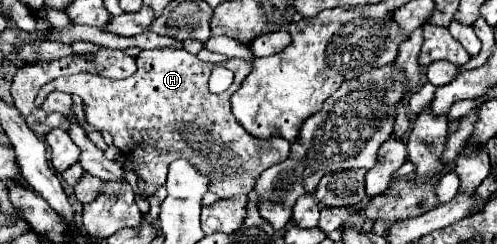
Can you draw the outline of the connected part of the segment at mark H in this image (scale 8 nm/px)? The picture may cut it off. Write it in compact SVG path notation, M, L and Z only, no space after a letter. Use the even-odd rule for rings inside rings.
M155 49L155 57L147 57L147 55L139 55L139 57L137 57L137 71L135 71L131 77L127 77L127 79L109 79L109 77L103 77L103 75L97 75L97 73L87 73L87 71L77 73L77 75L69 75L69 77L57 77L57 79L53 79L51 83L47 83L45 87L39 89L35 103L41 105L51 91L63 91L63 93L79 95L79 97L83 99L83 103L85 103L85 117L87 117L87 123L89 123L89 125L101 127L101 131L109 131L109 133L113 135L115 147L119 147L125 155L129 155L129 153L131 153L131 155L143 155L145 163L143 163L141 167L137 167L135 173L145 179L145 195L153 195L161 185L165 185L167 165L169 165L173 159L177 159L177 157L187 157L201 173L205 173L205 175L211 179L211 187L209 187L209 189L211 189L213 193L217 193L221 199L231 199L231 197L237 197L237 195L247 195L247 193L255 187L255 181L259 179L259 175L261 175L267 167L271 167L271 165L287 159L287 155L289 155L289 141L283 139L283 137L279 137L279 135L277 135L277 137L269 137L269 139L257 139L257 137L253 137L251 133L247 133L247 131L243 129L243 125L239 125L239 121L237 121L237 119L233 117L233 113L231 113L229 97L231 97L233 91L239 87L239 75L249 75L249 73L251 73L251 69L253 69L253 59L249 59L249 61L245 61L245 59L227 59L227 61L223 61L221 65L229 67L229 69L235 73L233 85L229 87L229 91L225 91L225 93L221 93L221 95L213 95L213 93L209 93L209 89L207 89L207 79L209 79L209 75L211 75L211 71L213 71L213 63L199 61L197 55L191 55L191 53L187 53L185 49Z

